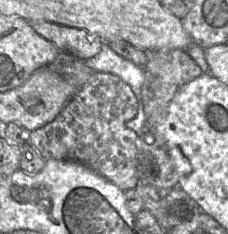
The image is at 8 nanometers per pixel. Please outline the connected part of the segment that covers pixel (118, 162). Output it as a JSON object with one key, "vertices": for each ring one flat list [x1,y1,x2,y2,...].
{"vertices":[[94,72,53,121,28,133,28,142,44,159,75,161,89,167,123,191,134,189,139,180,137,173,139,134,127,128,125,123,133,119,137,111,137,98,126,82,112,73]]}

